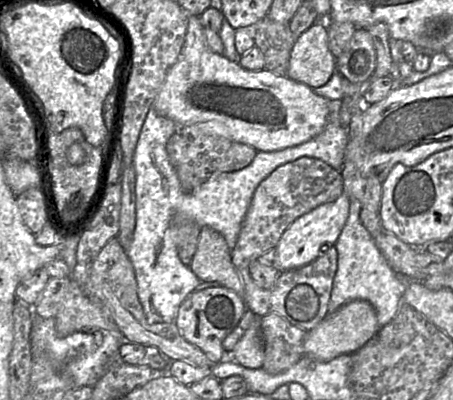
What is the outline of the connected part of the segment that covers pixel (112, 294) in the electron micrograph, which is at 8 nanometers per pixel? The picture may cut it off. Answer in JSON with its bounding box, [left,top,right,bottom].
[83,238,216,369]

